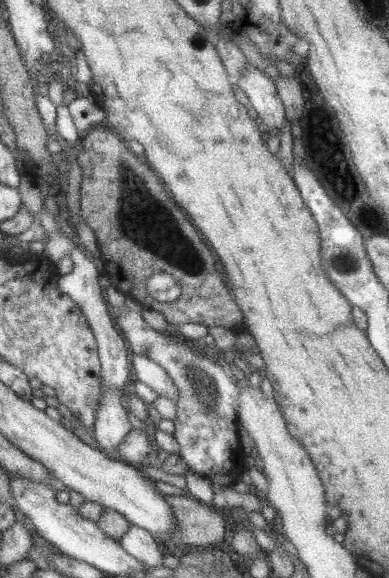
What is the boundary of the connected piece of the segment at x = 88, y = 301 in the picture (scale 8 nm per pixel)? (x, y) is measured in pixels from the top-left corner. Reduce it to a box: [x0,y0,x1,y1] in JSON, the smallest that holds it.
[57,246,133,392]

